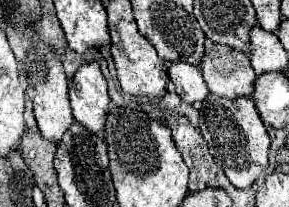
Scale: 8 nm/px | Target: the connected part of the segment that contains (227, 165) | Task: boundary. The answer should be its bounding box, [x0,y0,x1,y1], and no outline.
[200,93,270,189]

